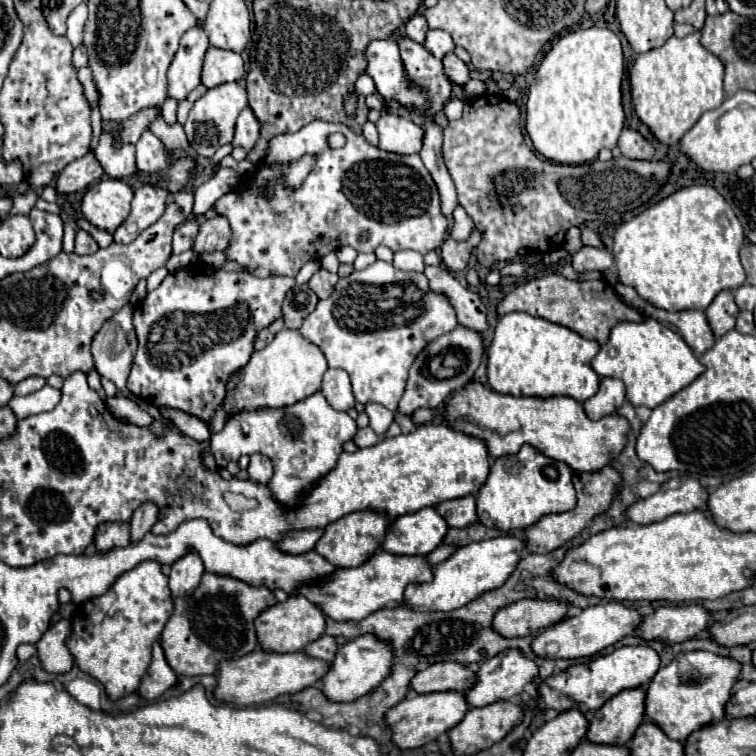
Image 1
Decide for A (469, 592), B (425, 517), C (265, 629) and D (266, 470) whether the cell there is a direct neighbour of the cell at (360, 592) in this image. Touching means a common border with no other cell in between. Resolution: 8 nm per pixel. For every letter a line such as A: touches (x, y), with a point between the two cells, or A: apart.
A: touches (417, 583)
B: touches (402, 554)
C: touches (314, 603)
D: apart

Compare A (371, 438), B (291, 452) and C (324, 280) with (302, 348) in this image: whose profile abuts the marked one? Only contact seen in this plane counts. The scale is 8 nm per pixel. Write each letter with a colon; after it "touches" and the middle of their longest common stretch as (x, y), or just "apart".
A: apart
B: touches (275, 407)
C: apart

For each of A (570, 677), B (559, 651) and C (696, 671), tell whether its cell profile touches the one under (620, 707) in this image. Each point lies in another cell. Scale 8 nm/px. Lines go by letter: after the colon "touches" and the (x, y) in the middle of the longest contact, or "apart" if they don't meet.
A: touches (613, 696)
B: apart
C: touches (644, 702)

